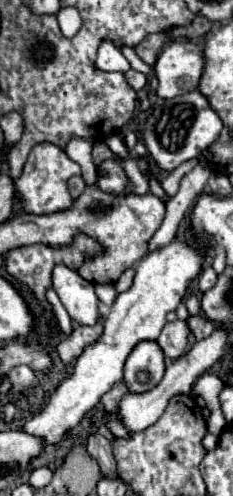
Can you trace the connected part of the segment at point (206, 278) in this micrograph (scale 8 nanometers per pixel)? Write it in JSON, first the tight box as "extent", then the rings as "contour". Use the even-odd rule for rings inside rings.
{"extent":[198,266,216,292],"contour":[[[212,266],[204,268],[204,272],[200,274],[200,284],[198,284],[200,292],[206,292],[206,290],[210,290],[210,288],[214,286],[214,282],[216,282],[216,272],[214,272],[214,268],[212,268]]]}

